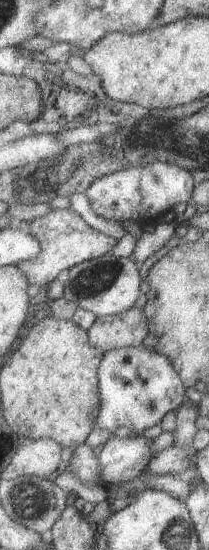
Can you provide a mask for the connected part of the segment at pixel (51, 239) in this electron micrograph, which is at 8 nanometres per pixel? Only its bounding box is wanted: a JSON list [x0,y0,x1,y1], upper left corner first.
[17,207,119,286]

